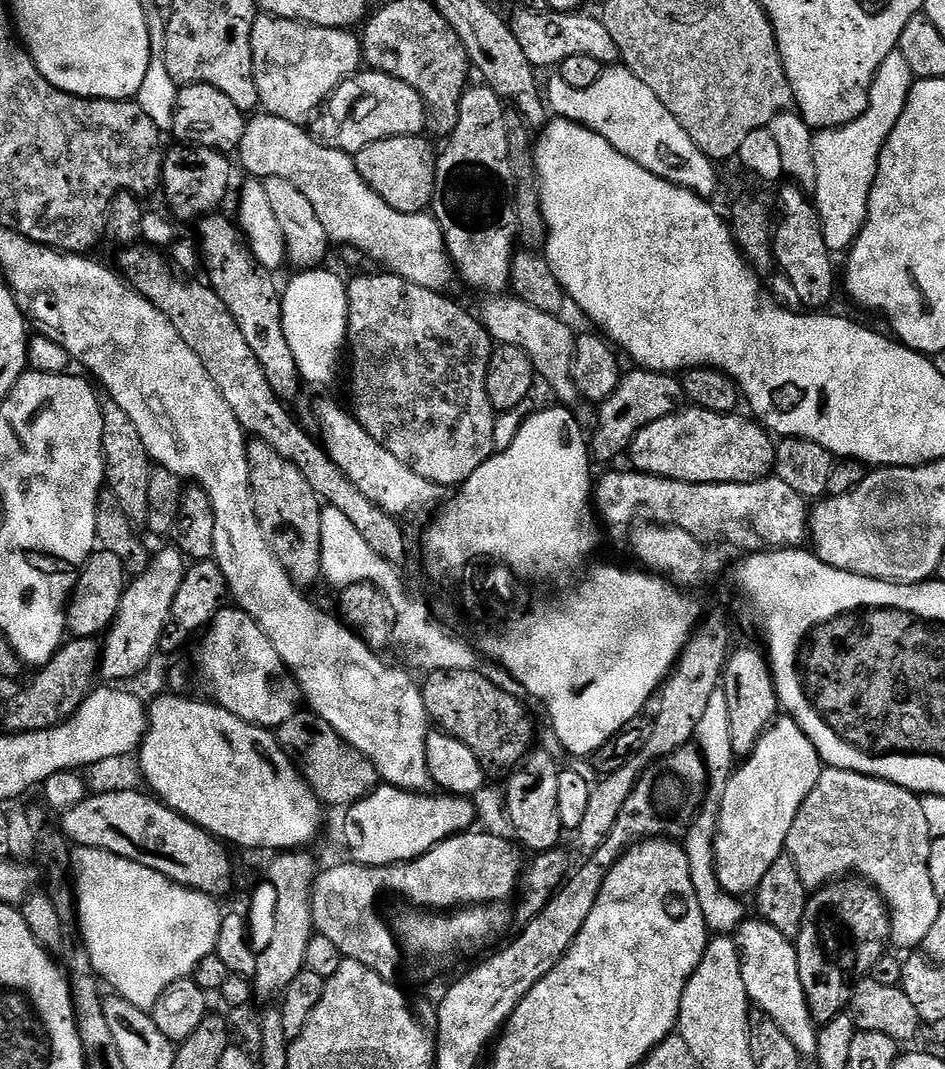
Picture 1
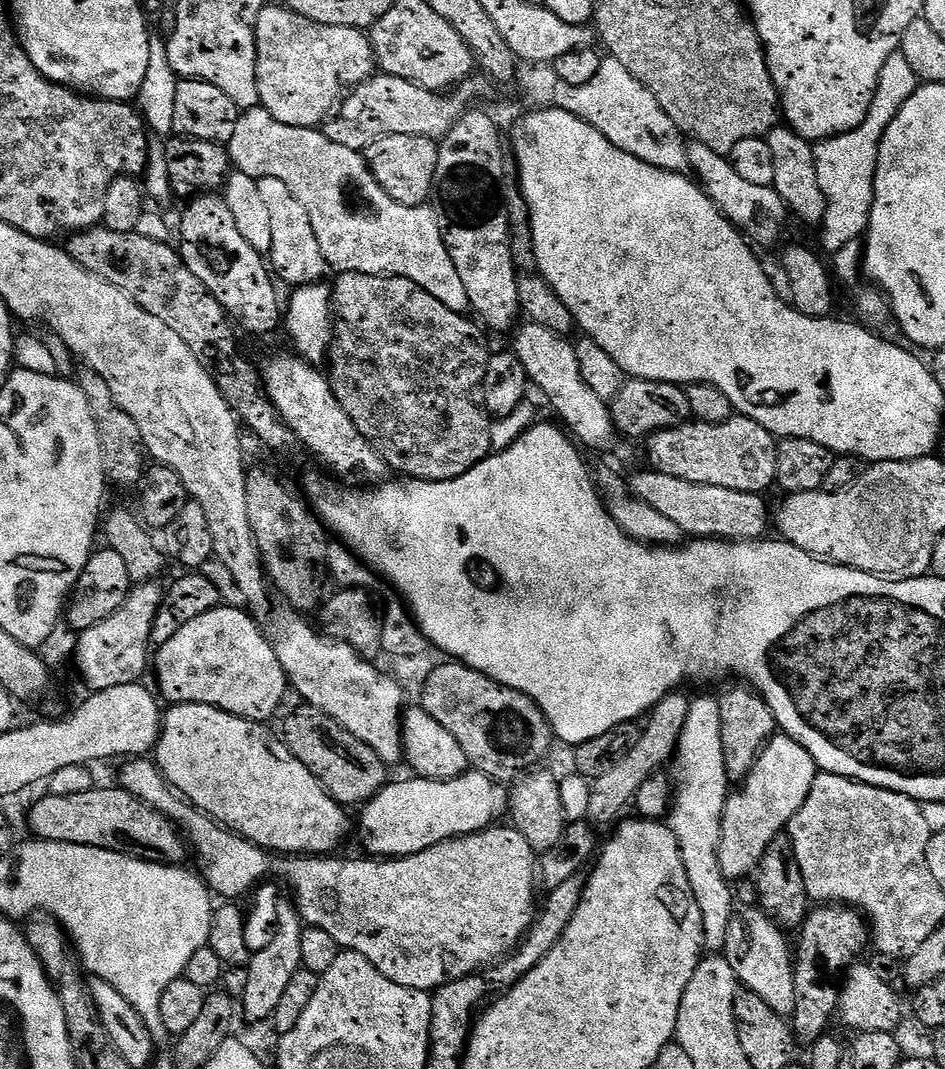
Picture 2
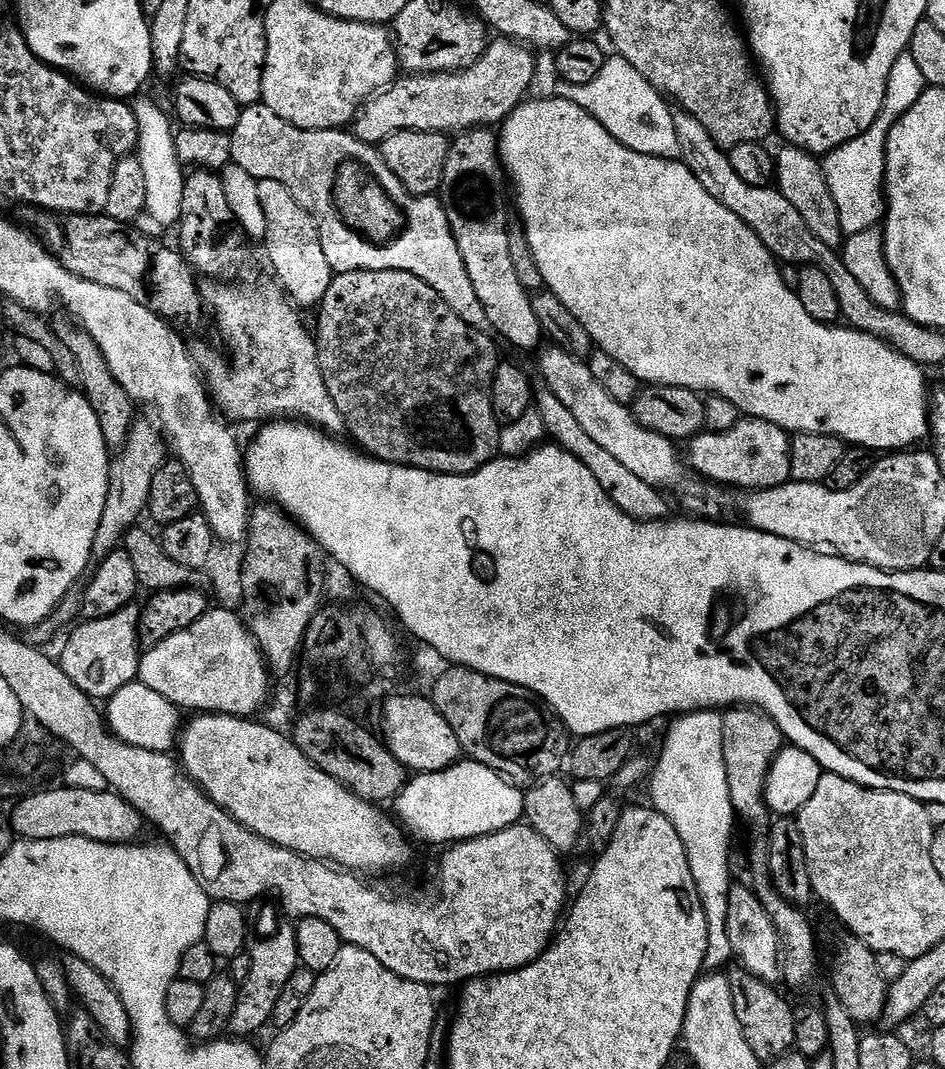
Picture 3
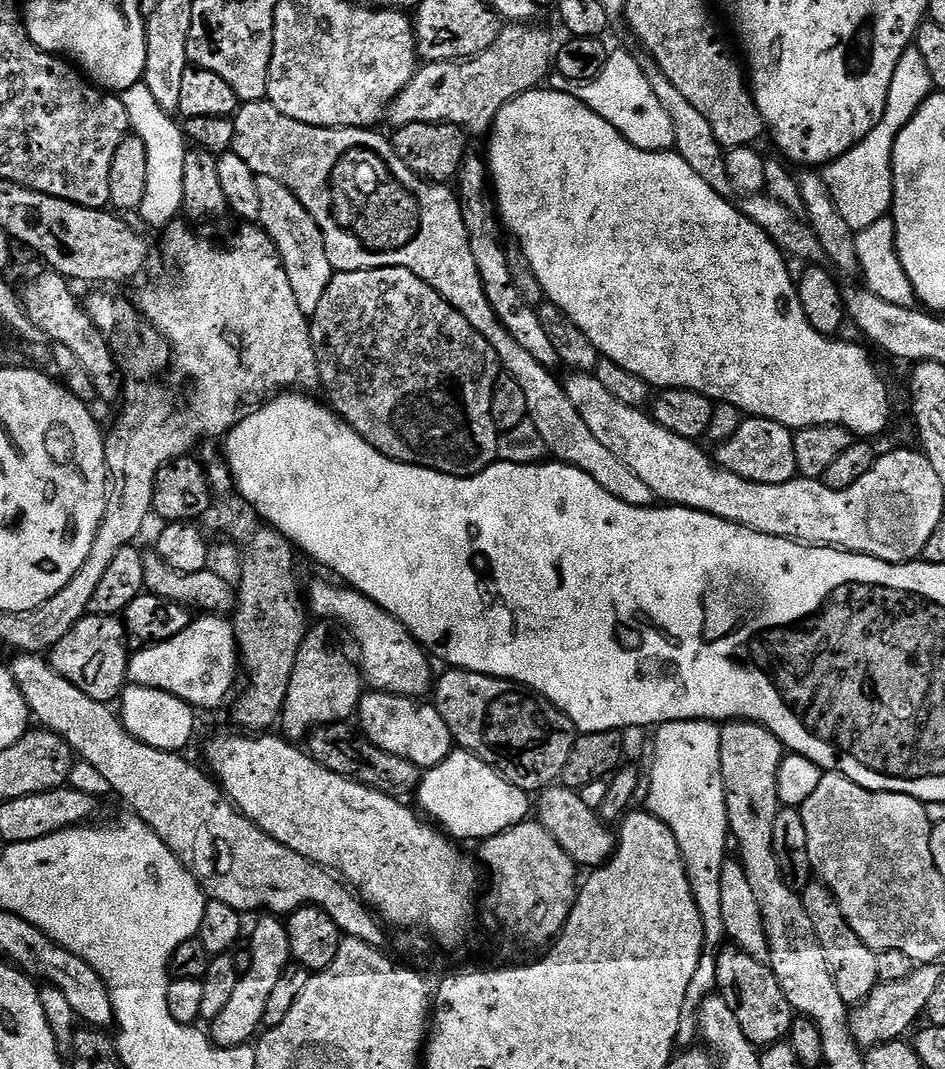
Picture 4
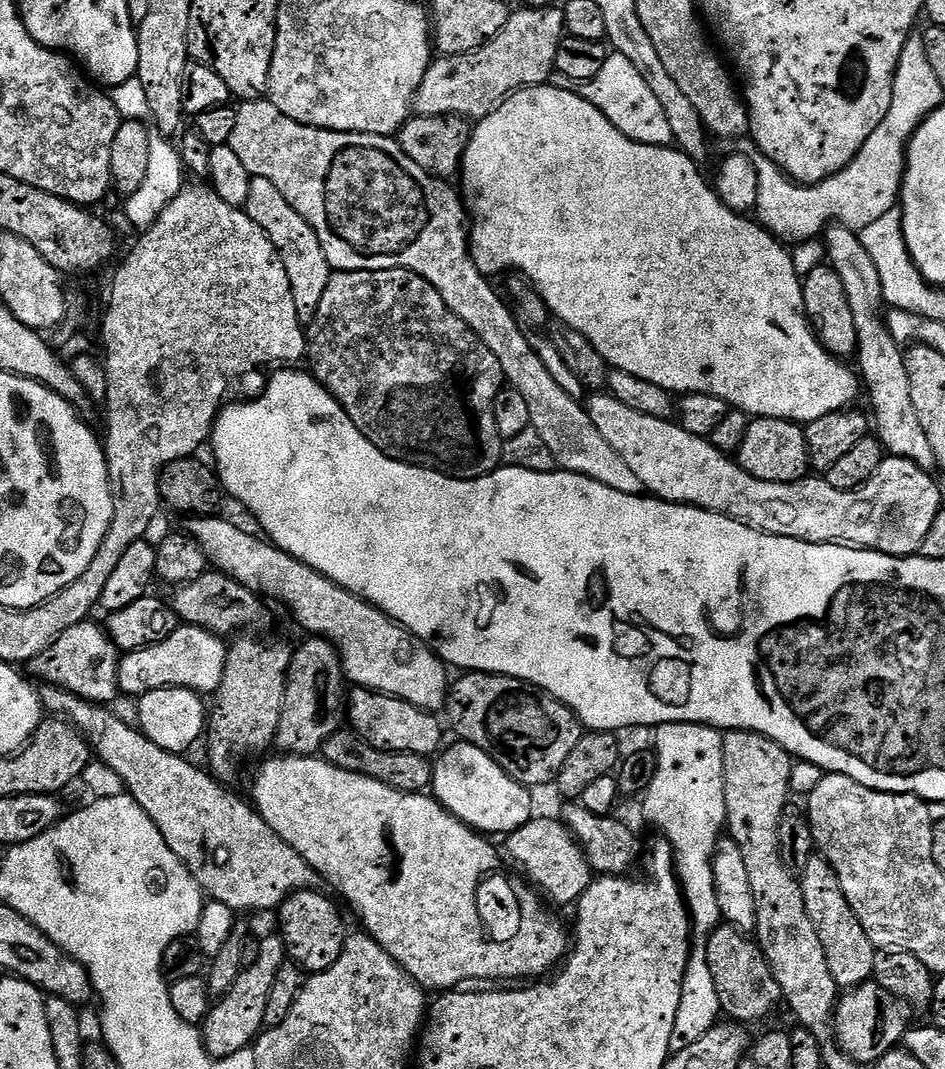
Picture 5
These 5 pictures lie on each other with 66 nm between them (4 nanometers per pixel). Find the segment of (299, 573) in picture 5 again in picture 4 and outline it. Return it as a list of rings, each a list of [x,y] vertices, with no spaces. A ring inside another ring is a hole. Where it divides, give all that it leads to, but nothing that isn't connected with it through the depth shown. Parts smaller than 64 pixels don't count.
[[[316,580],[309,588],[307,585],[306,603],[313,617],[324,622],[335,622],[345,633],[348,631],[352,635],[352,640],[360,651],[358,664],[363,679],[377,692],[393,692],[396,696],[413,698],[427,697],[424,695],[427,692],[429,695],[434,688],[433,661],[429,653],[420,647],[420,643],[409,634],[406,626],[402,626],[402,622],[379,608],[370,598],[354,588],[328,580]]]

